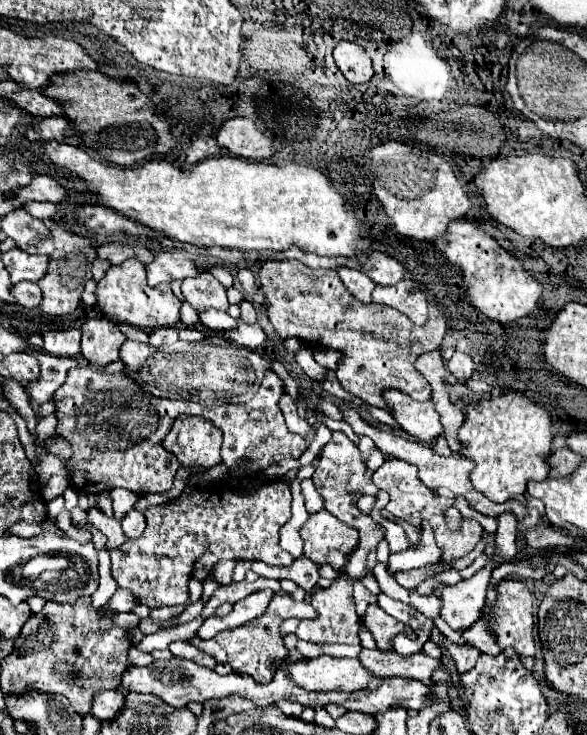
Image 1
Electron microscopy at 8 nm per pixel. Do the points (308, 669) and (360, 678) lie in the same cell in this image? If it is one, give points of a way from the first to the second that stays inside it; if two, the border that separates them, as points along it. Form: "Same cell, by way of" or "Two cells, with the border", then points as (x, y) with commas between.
Same cell, by way of (320, 670)

